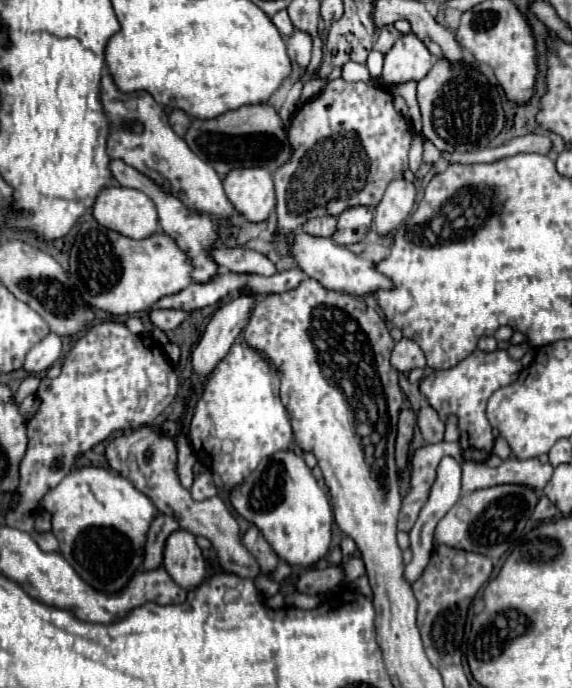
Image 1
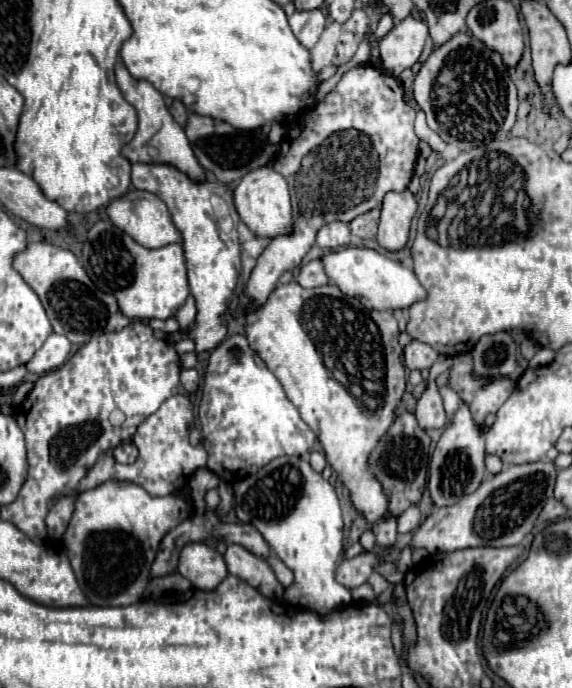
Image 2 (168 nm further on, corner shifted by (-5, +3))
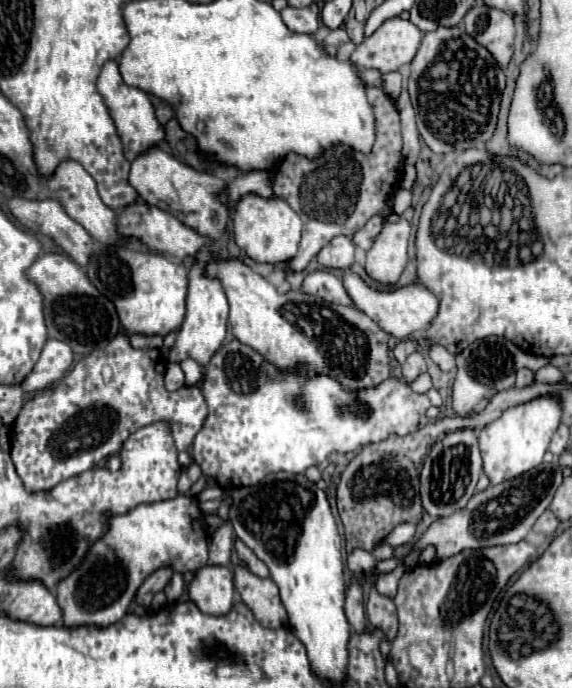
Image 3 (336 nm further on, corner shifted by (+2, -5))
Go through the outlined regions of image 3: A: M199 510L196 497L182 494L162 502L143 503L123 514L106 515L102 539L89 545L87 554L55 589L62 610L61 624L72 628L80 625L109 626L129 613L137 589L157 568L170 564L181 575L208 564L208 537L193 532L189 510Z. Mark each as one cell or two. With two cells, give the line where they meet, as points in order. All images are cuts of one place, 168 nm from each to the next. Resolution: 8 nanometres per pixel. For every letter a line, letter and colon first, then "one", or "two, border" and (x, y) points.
A: one

